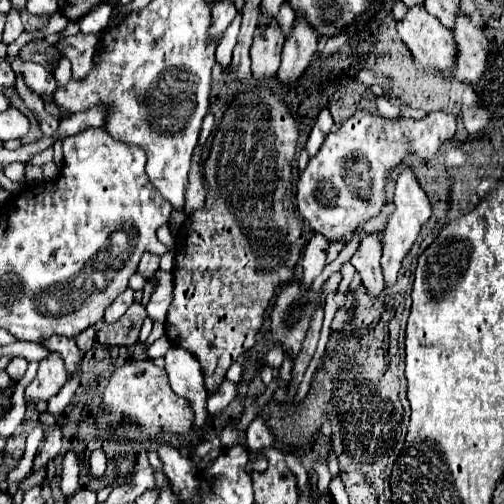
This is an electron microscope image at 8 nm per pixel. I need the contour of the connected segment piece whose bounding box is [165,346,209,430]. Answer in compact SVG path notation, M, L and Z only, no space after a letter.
M171 346L165 354L165 370L169 374L171 388L177 396L183 396L193 410L193 430L201 430L207 420L207 390L203 386L203 372L195 356L187 350Z

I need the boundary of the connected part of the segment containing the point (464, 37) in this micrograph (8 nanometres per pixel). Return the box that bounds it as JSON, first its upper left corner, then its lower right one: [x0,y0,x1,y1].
[453,14,489,86]

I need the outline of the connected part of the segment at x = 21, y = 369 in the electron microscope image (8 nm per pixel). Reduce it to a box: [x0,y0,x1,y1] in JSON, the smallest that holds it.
[7,358,27,380]

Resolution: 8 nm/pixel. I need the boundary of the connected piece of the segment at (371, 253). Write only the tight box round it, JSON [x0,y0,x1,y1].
[349,234,385,300]

